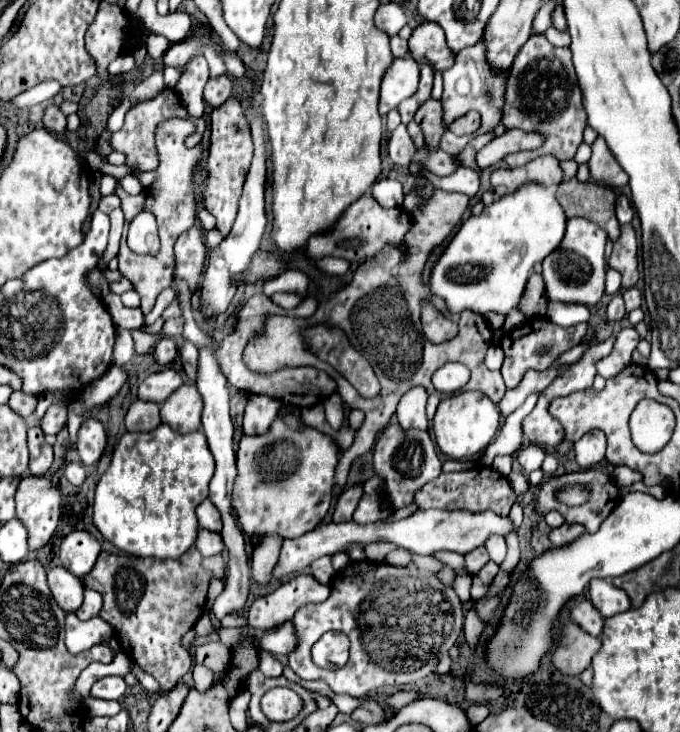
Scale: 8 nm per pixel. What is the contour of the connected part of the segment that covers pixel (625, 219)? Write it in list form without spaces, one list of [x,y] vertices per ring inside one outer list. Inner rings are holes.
[[[621,195],[621,197],[617,199],[617,219],[619,219],[619,223],[621,223],[621,225],[631,223],[633,215],[635,215],[635,211],[633,211],[631,201],[629,201],[625,195]]]

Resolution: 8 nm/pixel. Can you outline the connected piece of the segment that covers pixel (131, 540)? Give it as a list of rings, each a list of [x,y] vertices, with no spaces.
[[[161,423],[157,429],[149,431],[149,433],[125,433],[119,443],[115,445],[115,451],[111,455],[111,463],[107,467],[107,471],[101,475],[99,483],[97,483],[97,491],[95,491],[95,498],[93,504],[93,525],[99,529],[99,533],[111,541],[117,549],[125,551],[125,553],[131,553],[135,557],[157,557],[157,559],[177,559],[181,557],[197,539],[197,531],[199,531],[199,525],[197,525],[197,517],[195,517],[195,507],[206,499],[209,495],[209,481],[213,477],[213,469],[215,469],[215,461],[213,461],[213,455],[207,447],[207,439],[205,439],[205,433],[203,431],[193,431],[193,433],[177,433],[173,431],[167,423]]]

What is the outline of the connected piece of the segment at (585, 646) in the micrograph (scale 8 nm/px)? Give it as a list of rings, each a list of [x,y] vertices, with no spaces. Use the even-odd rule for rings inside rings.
[[[565,623],[561,627],[555,651],[551,653],[551,663],[557,671],[565,675],[579,675],[591,665],[593,655],[601,649],[601,639],[587,635],[575,623]]]

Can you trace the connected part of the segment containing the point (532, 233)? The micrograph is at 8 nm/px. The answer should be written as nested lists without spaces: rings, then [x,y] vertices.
[[[537,181],[523,183],[517,191],[487,205],[479,217],[469,217],[461,225],[437,261],[429,285],[435,295],[447,301],[451,313],[471,309],[481,315],[505,315],[503,331],[509,333],[527,321],[519,309],[527,279],[533,265],[559,247],[565,223],[565,211],[549,187]]]

